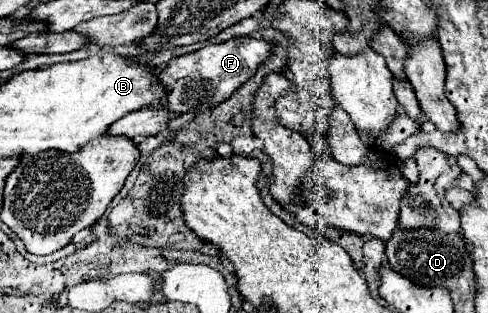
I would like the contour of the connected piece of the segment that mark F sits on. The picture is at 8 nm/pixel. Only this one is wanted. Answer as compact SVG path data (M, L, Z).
M244 35L174 57L168 67L158 75L162 85L168 87L168 99L164 105L168 105L174 113L196 113L196 109L204 111L222 103L254 75L254 71L270 57L272 47L272 41Z

